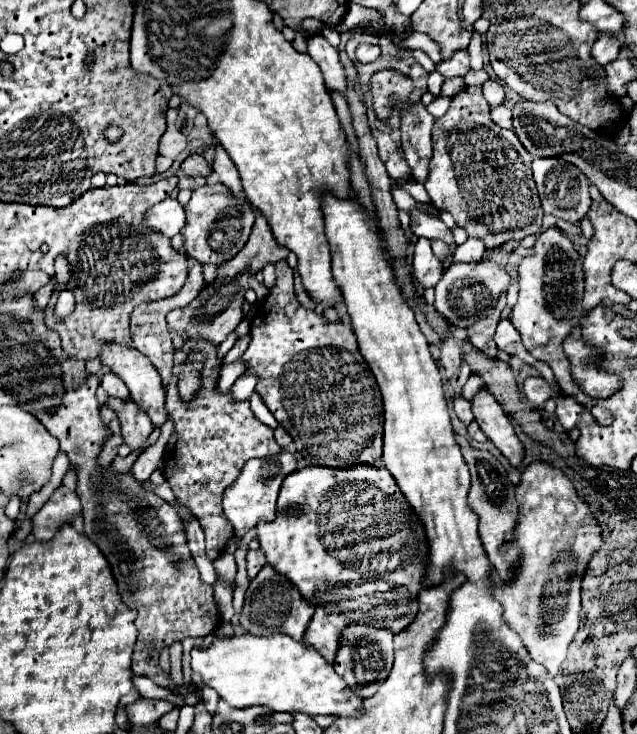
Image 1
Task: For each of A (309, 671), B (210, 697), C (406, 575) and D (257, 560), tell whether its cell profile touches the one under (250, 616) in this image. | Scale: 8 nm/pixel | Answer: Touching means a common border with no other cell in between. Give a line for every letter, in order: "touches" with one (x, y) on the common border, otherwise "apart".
A: touches (274, 633)
B: apart
C: touches (299, 591)
D: touches (259, 571)

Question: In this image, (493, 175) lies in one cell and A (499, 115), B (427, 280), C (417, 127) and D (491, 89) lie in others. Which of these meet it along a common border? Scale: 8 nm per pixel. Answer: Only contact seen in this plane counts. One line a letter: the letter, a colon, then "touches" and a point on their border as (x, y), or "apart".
A: touches (496, 123)
B: apart
C: touches (432, 151)
D: touches (484, 97)

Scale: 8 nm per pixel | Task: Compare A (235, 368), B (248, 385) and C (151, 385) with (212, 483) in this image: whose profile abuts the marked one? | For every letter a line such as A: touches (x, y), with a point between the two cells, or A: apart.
A: touches (218, 381)
B: touches (237, 398)
C: touches (165, 402)

